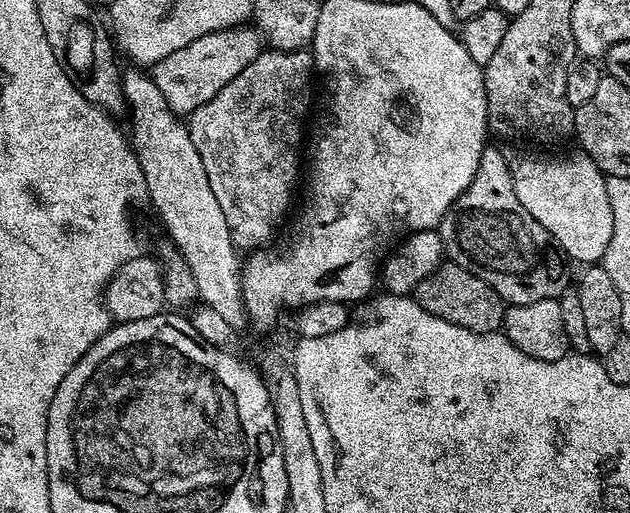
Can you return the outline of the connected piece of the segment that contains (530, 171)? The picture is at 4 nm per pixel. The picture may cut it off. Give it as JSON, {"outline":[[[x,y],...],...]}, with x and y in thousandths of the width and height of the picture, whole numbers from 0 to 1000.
{"outline":[[[927,298],[906,308],[829,308],[811,322],[819,382],[844,423],[873,454],[900,505],[949,515],[971,464],[973,413],[967,396],[963,341]]]}

